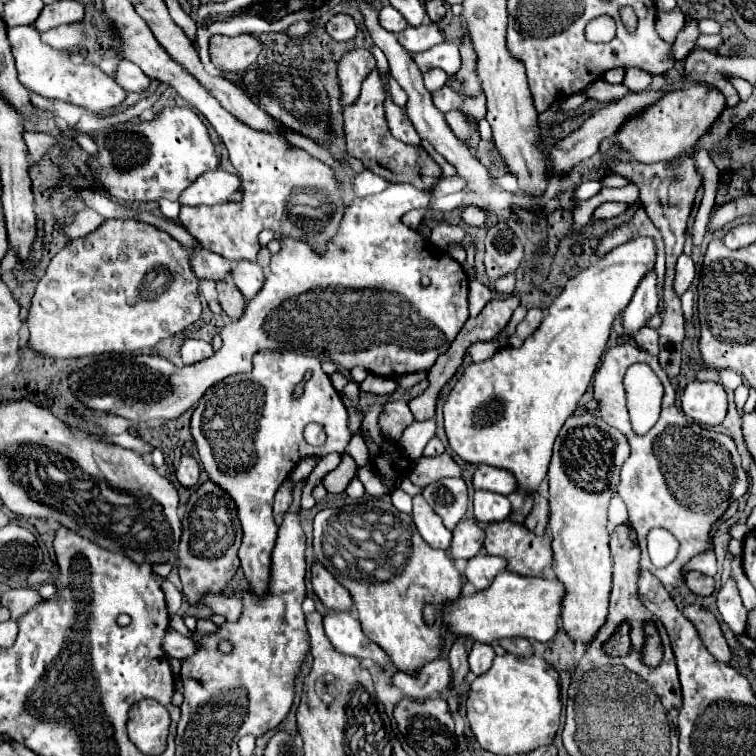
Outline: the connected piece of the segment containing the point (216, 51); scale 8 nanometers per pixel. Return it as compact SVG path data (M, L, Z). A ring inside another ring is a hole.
M216 34L208 44L212 64L228 72L244 72L250 64L256 62L260 50L260 42L250 34L240 34L234 38Z

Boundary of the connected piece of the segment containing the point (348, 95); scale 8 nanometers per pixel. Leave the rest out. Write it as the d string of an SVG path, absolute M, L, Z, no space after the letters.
M352 48L338 62L338 84L340 84L340 104L350 106L360 94L360 84L368 72L376 68L376 60L370 50Z

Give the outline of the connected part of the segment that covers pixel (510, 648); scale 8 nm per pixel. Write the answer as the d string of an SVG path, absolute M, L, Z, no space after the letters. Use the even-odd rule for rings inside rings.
M516 638L516 640L500 640L500 646L508 652L508 654L514 654L514 656L522 656L522 658L528 658L534 654L532 650L532 644L524 638Z

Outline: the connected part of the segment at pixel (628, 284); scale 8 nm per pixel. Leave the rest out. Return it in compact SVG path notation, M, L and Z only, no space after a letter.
M638 236L636 240L614 248L566 284L562 294L546 310L540 328L528 336L520 348L504 346L492 358L466 366L444 404L444 428L450 448L470 464L488 464L512 472L520 494L538 496L538 488L546 478L552 458L554 440L592 380L600 356L606 350L610 326L628 306L638 282L654 268L654 262L656 248L652 238Z

